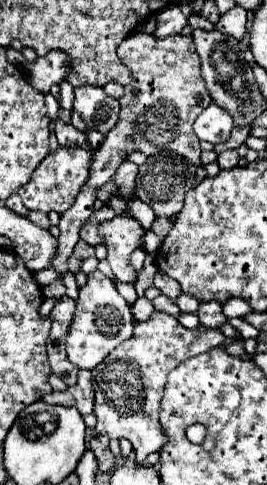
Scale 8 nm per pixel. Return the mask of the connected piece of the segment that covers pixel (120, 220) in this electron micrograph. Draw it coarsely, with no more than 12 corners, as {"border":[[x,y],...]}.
{"border":[[130,215],[98,225],[108,263],[120,283],[136,283],[130,255],[144,229]]}

